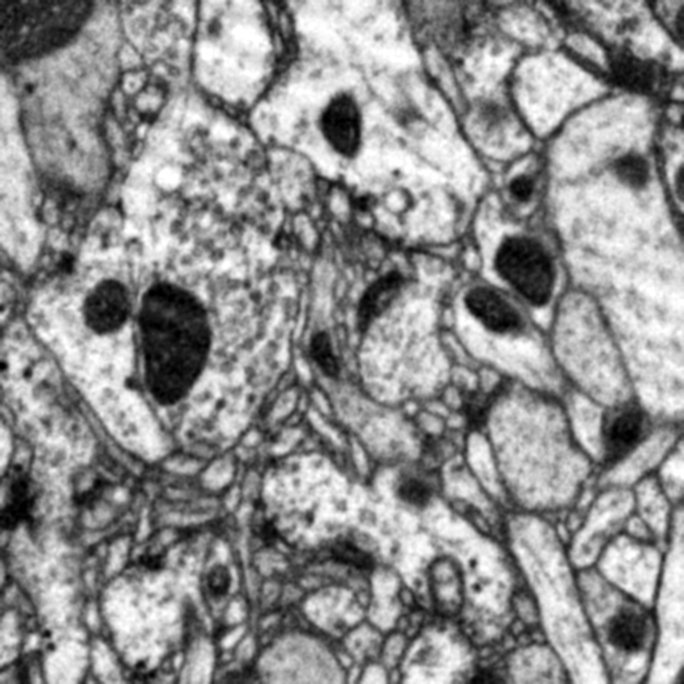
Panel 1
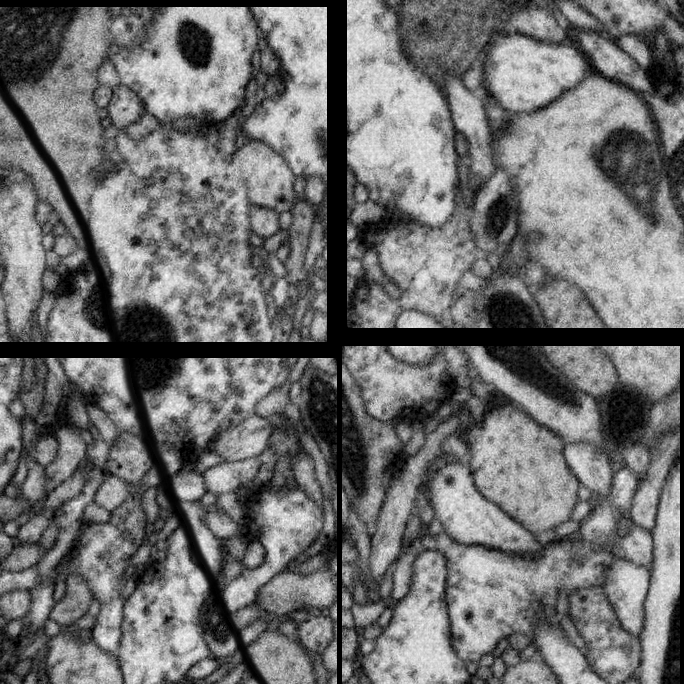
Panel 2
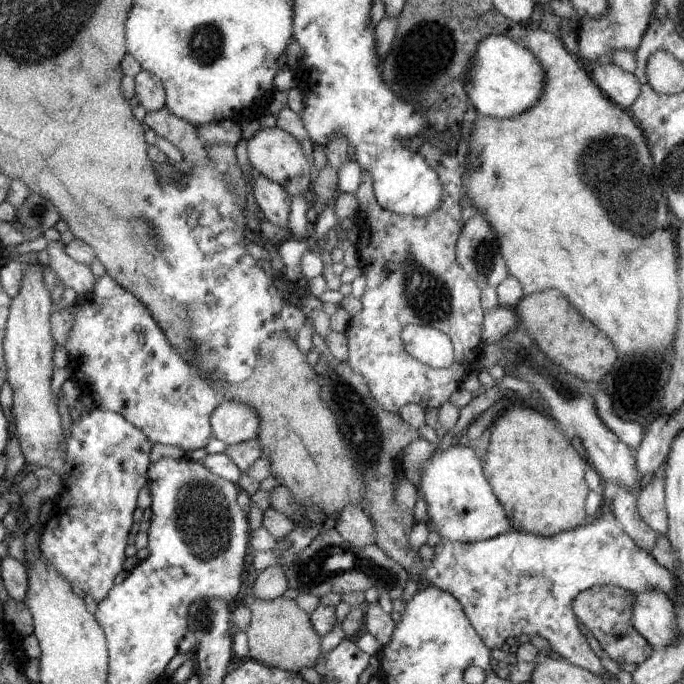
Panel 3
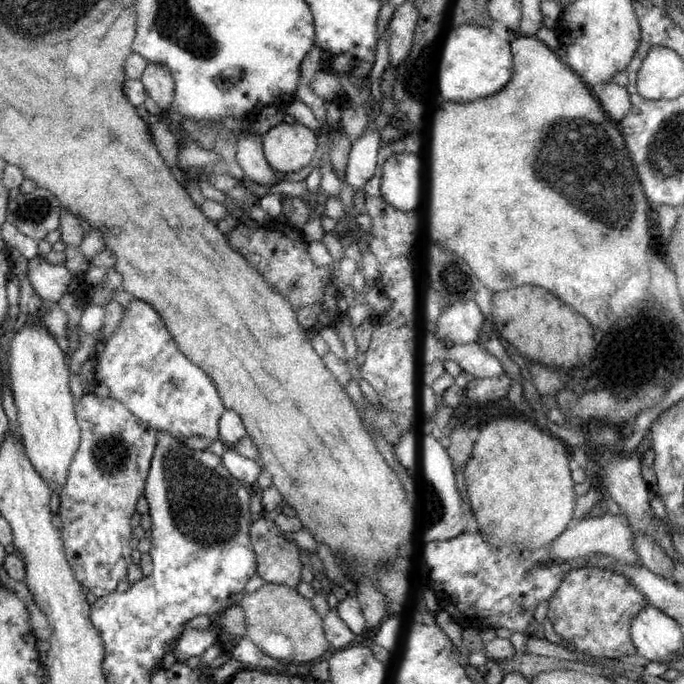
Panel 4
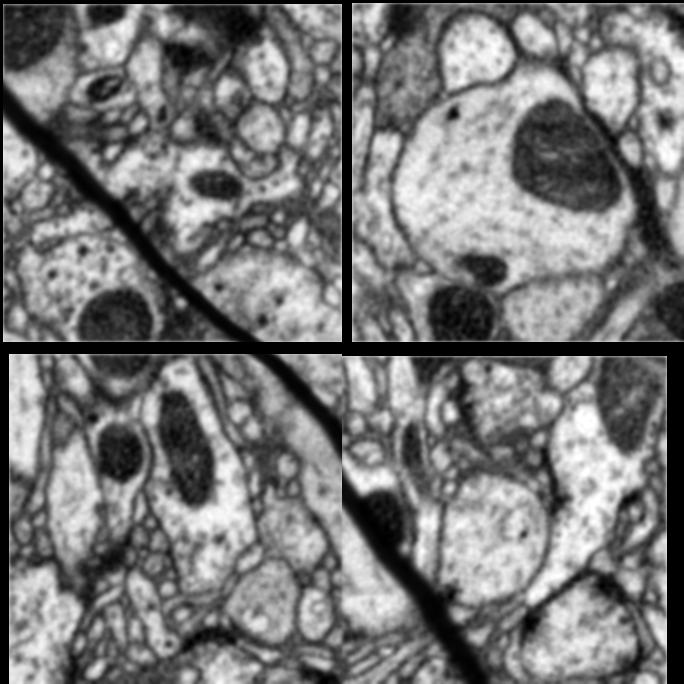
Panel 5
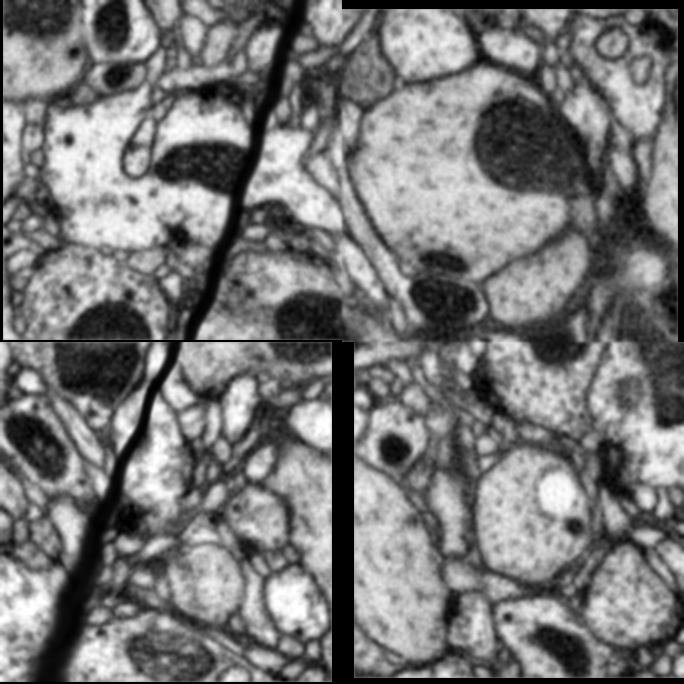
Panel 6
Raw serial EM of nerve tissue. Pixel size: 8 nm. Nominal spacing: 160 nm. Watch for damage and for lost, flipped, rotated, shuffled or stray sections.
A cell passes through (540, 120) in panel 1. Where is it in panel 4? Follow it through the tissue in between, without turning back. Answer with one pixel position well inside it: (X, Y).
(476, 63)

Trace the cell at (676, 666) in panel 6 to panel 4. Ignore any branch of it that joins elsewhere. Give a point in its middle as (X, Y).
(658, 639)

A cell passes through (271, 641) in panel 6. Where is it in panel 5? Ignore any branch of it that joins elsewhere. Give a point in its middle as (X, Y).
(316, 616)

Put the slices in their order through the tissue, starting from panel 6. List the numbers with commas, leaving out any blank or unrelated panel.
6, 5, 4, 3, 2, 1

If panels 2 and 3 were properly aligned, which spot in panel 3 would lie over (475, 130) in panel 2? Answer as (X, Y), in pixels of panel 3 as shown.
(477, 142)

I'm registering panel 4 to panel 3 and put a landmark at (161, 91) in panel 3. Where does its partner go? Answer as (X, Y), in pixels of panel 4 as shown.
(171, 92)

